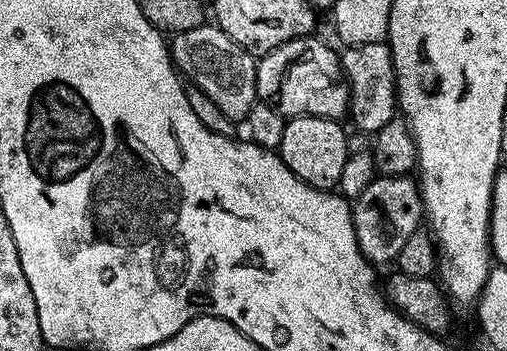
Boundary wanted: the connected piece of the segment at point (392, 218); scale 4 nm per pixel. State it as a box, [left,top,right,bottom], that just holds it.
[351,175,423,265]

